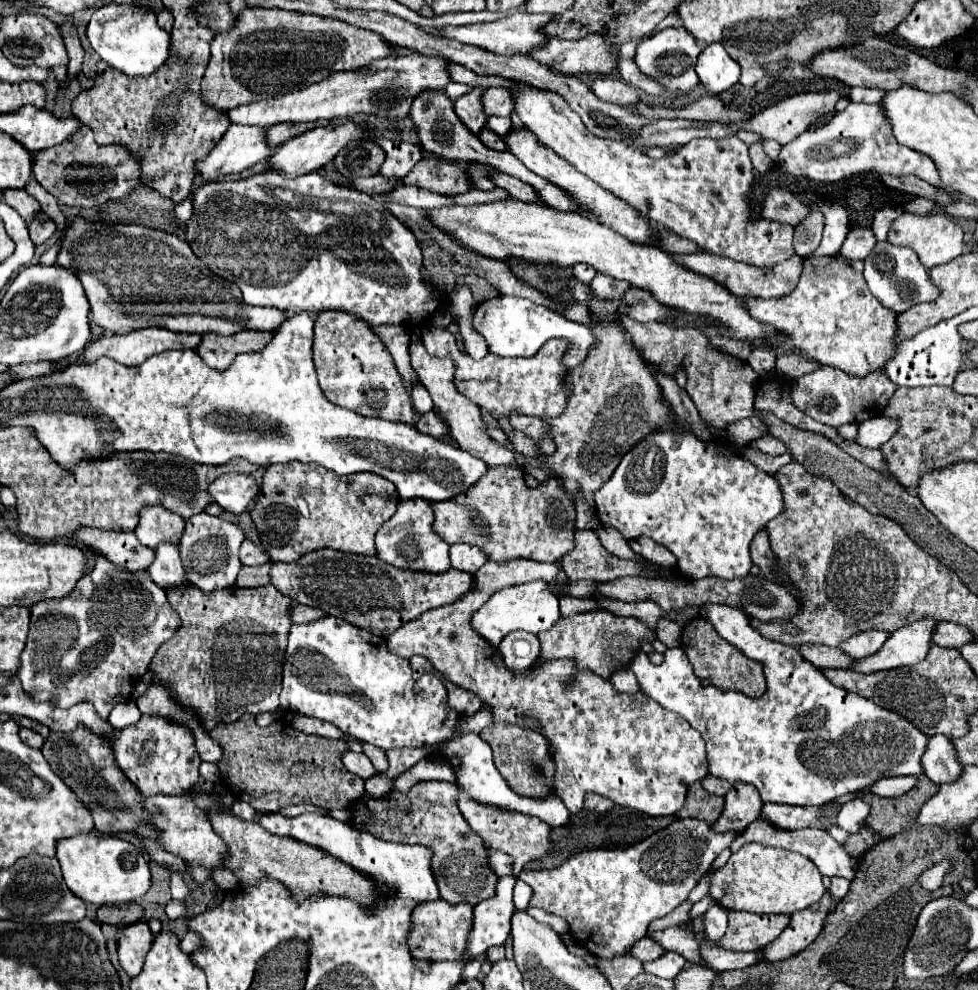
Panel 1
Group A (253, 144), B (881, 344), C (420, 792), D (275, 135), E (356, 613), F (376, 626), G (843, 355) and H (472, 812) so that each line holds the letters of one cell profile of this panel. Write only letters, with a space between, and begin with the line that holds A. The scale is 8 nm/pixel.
A
B G
C
D
E F
H

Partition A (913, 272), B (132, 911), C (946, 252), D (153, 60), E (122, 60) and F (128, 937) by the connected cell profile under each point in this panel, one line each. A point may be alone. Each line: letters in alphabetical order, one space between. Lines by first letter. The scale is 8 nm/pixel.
A
B
C
D E
F

